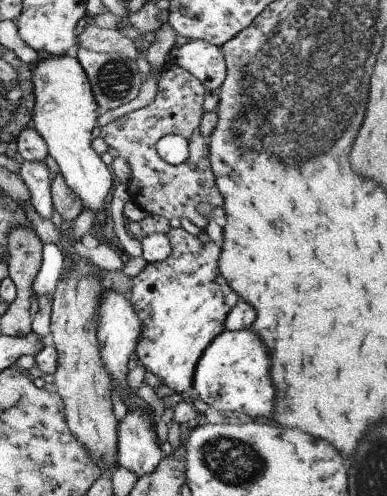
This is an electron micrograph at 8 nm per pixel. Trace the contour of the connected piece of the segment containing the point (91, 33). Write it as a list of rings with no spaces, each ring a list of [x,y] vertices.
[[[90,22],[82,32],[79,32],[79,44],[97,53],[120,53],[131,59],[136,59],[139,53],[134,41],[127,35],[123,36],[115,29],[98,28],[94,22]]]

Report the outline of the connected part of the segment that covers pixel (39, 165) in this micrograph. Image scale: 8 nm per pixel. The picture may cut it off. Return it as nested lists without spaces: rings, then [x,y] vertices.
[[[21,161],[20,177],[33,195],[32,205],[38,214],[51,218],[53,202],[51,197],[50,168],[45,161]]]

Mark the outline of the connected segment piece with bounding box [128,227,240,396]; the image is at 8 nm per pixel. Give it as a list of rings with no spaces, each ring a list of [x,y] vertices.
[[[182,227],[171,228],[166,235],[172,249],[170,256],[162,262],[147,263],[146,268],[132,278],[133,286],[128,296],[142,325],[135,354],[145,370],[159,376],[163,384],[172,388],[174,392],[187,396],[191,394],[198,359],[210,342],[225,329],[226,317],[240,298],[220,272],[218,259],[221,248],[214,241],[202,242]]]

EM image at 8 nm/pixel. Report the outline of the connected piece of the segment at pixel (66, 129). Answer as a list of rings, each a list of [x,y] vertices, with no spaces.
[[[74,53],[62,56],[41,56],[33,69],[33,91],[35,94],[35,107],[33,108],[34,128],[46,141],[49,155],[59,166],[59,172],[64,177],[66,184],[82,199],[85,208],[91,208],[95,214],[104,210],[104,200],[110,190],[114,190],[117,180],[114,178],[110,166],[107,166],[100,155],[92,149],[92,140],[97,133],[98,107],[90,86],[90,81],[84,68]]]

